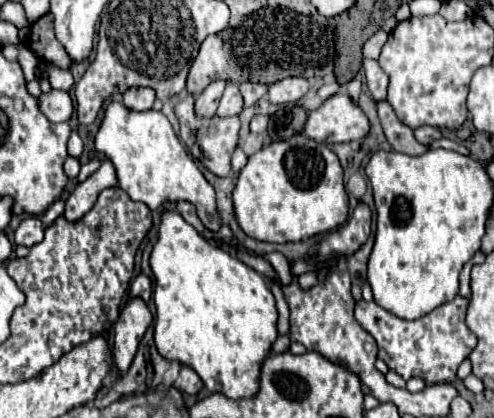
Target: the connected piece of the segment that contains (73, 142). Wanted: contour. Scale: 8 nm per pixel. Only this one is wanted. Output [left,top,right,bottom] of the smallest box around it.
[67,131,84,157]

